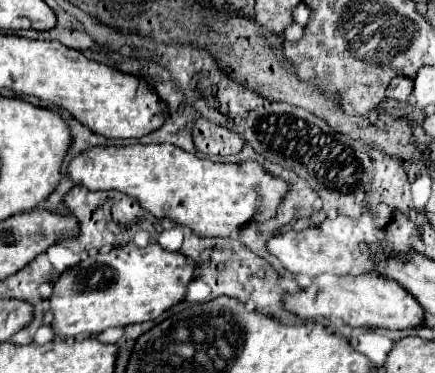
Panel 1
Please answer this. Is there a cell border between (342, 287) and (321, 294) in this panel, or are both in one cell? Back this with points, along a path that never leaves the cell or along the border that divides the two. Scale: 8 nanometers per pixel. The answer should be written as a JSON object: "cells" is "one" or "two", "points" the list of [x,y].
{"cells":"one","points":[[331,291]]}

